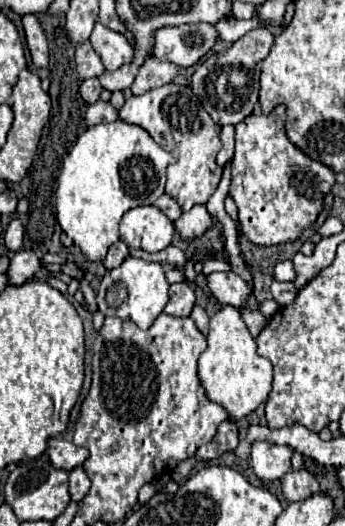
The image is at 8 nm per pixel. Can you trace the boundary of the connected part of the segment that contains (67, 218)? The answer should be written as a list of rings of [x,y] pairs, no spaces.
[[[116,120],[112,124],[98,124],[88,128],[74,144],[72,152],[62,164],[62,172],[58,176],[56,188],[56,218],[60,228],[68,238],[82,250],[88,262],[102,262],[106,250],[118,242],[118,222],[120,218],[134,206],[154,204],[158,196],[164,194],[166,184],[166,166],[174,162],[172,154],[158,146],[152,136],[134,124]]]

